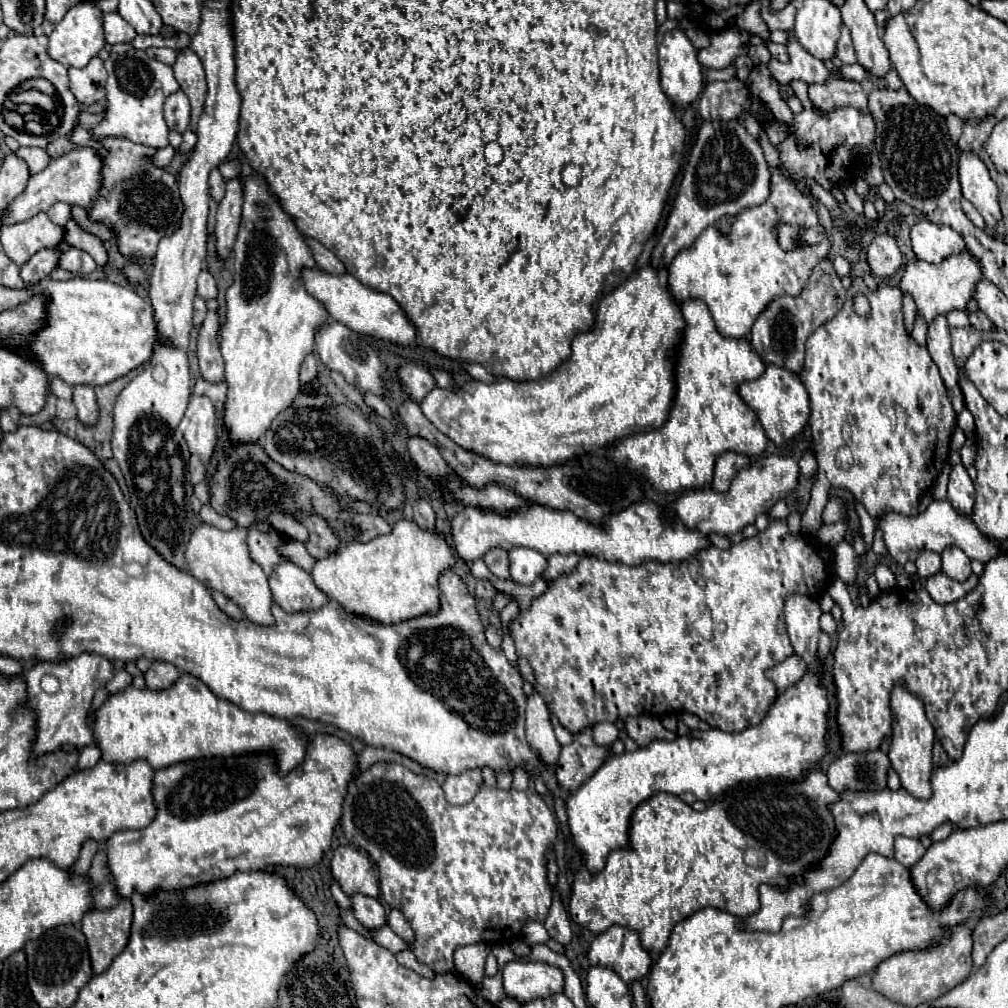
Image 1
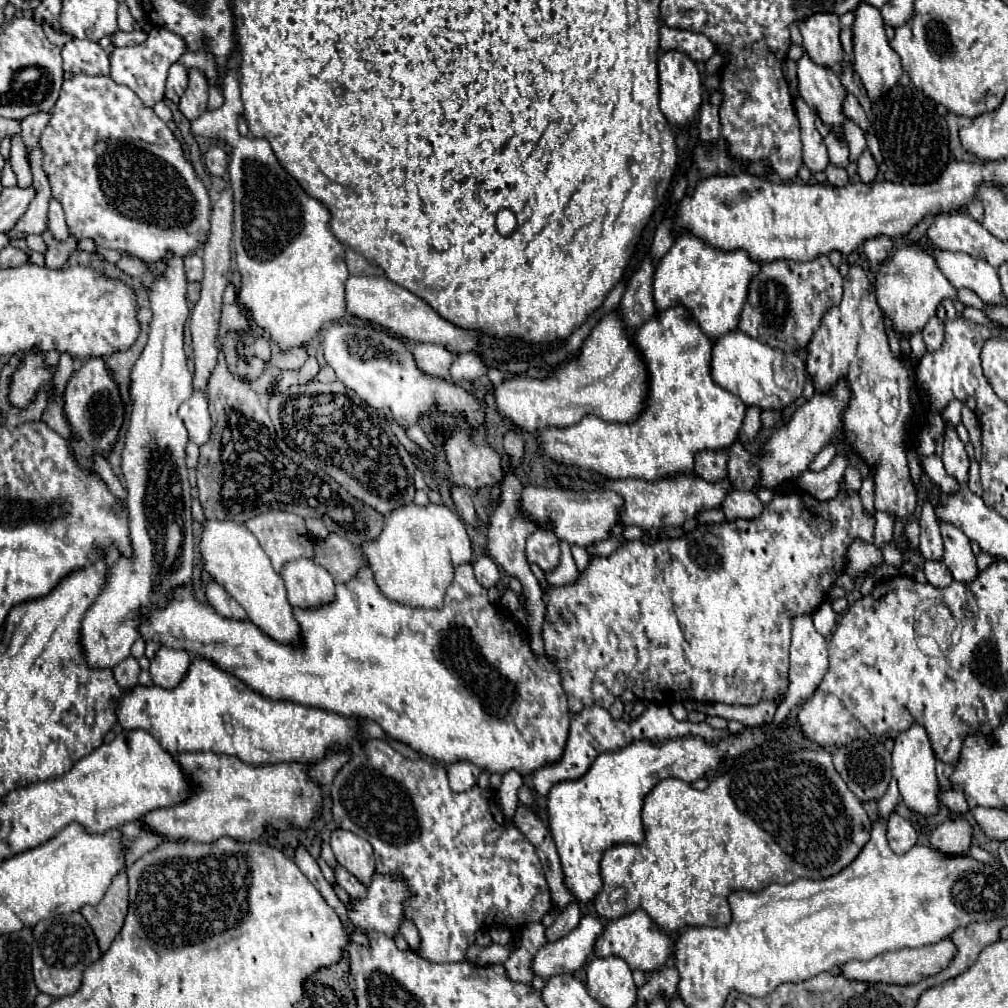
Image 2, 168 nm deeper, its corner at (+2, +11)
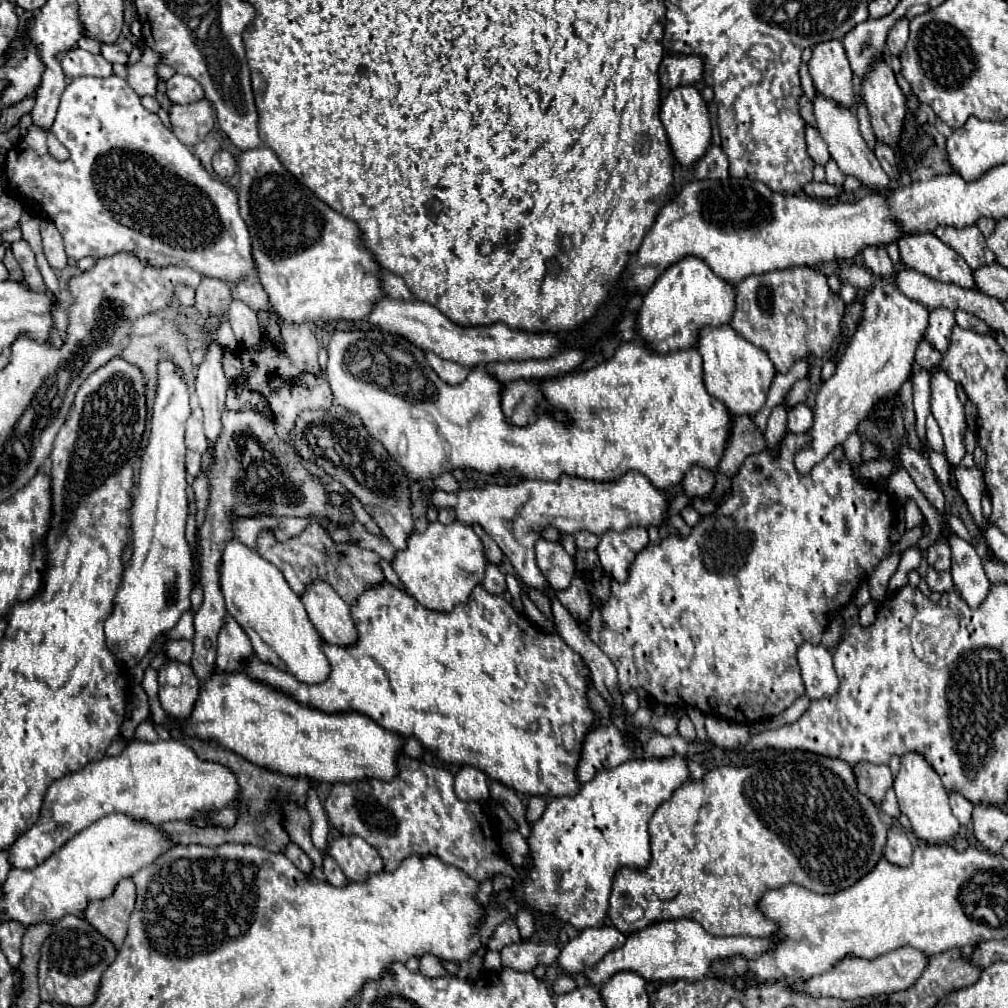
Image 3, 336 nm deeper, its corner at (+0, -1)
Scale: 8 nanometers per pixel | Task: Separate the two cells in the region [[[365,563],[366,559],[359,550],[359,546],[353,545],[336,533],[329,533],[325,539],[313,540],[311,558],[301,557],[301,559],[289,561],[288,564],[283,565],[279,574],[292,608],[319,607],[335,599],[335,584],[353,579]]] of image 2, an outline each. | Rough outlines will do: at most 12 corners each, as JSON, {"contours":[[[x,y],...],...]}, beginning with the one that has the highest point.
{"contours":[[[336,533],[313,540],[311,558],[335,584],[366,563],[359,546]],[[312,558],[279,574],[292,608],[335,599],[335,581]]]}

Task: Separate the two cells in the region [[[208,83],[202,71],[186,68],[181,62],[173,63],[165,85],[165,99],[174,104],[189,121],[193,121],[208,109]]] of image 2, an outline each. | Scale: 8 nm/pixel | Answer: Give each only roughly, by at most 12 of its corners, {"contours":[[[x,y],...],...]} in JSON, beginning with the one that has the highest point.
{"contours":[[[173,63],[165,85],[165,99],[179,104],[188,85],[188,70]],[[187,68],[188,85],[178,108],[189,121],[208,109],[202,71]]]}

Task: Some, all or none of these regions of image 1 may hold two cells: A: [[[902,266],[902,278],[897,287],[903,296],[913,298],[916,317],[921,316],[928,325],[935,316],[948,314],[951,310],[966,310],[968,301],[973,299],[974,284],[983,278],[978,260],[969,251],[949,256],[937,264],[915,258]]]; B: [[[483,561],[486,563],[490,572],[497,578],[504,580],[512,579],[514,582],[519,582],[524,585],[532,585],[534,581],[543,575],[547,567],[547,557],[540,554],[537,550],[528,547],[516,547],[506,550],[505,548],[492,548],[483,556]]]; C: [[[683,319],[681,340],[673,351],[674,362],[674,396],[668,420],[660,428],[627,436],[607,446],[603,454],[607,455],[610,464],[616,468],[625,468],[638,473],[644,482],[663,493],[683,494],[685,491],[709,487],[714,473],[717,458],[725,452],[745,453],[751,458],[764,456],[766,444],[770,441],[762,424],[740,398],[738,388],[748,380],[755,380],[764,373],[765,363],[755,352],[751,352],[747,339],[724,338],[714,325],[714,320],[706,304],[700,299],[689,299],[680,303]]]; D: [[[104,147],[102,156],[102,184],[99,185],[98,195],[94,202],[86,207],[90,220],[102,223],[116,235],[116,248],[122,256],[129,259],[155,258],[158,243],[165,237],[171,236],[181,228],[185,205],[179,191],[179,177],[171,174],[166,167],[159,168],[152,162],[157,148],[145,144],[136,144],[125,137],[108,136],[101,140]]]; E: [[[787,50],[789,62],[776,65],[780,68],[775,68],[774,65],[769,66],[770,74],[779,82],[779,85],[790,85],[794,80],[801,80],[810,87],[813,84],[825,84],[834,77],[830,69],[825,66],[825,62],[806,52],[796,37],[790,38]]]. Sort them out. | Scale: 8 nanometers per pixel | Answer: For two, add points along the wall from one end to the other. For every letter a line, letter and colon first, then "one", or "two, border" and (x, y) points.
A: one
B: two, border (509, 550), (508, 561), (511, 578)
C: one
D: one
E: one

